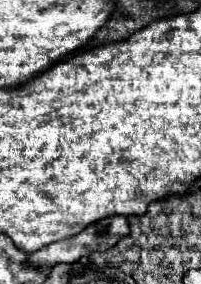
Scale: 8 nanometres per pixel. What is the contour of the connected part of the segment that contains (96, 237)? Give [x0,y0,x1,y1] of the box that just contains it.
[28,216,130,266]

